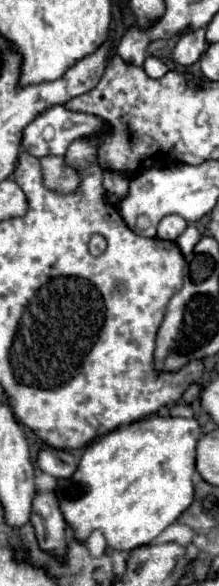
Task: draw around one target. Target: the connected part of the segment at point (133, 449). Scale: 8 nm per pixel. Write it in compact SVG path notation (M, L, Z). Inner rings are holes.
M154 415L150 419L130 423L128 427L118 427L116 431L88 445L74 475L70 479L56 479L54 489L54 495L60 503L60 511L72 531L72 537L78 543L86 543L92 531L100 529L106 539L108 551L130 551L140 545L152 543L192 503L192 475L196 459L196 441L200 439L200 435L202 429L196 419Z

